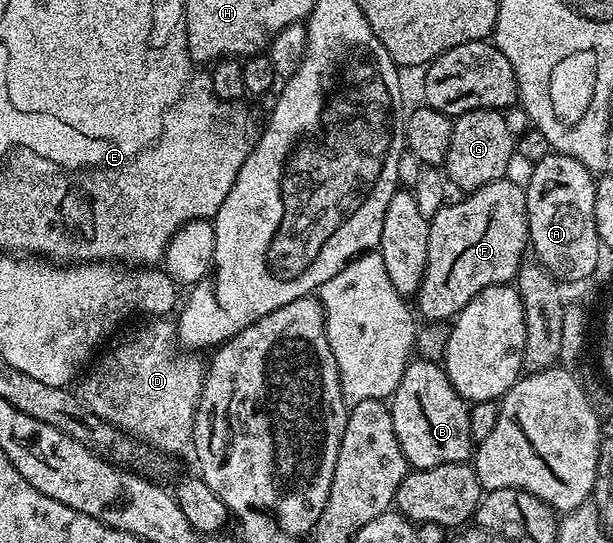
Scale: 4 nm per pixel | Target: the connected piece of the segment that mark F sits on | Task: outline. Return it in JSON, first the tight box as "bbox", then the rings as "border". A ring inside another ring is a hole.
{"bbox":[414,176,530,319],"border":[[[505,176],[473,189],[463,195],[461,202],[449,201],[430,219],[426,268],[414,295],[414,306],[421,319],[455,319],[478,292],[511,283],[520,273],[524,250],[526,254],[530,246],[528,213],[524,186],[510,179]]]}

